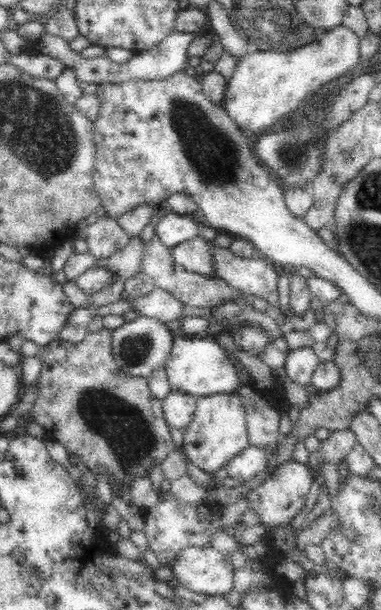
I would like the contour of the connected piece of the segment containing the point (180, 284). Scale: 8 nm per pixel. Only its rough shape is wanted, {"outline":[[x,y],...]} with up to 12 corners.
{"outline":[[154,235],[141,272],[184,305],[240,301],[220,277],[176,265],[171,248]]}

